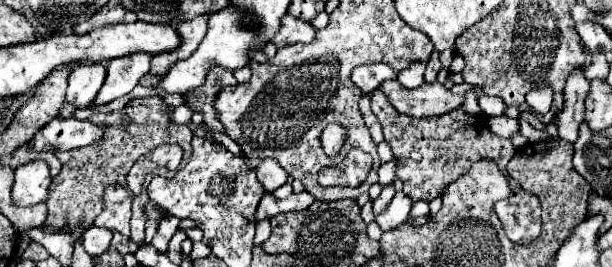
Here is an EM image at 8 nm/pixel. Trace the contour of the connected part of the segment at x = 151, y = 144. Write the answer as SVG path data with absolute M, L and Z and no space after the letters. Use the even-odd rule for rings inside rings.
M156 96L130 98L122 110L90 116L92 122L106 122L106 138L102 138L102 142L94 142L94 146L76 148L76 150L68 150L68 152L56 152L58 160L62 162L62 170L50 184L50 198L46 200L48 220L44 226L58 226L62 232L70 232L70 230L76 230L78 226L94 224L94 218L102 210L102 194L104 194L106 186L110 186L110 184L126 186L126 174L130 172L134 162L142 154L154 150L160 144L186 146L184 154L186 156L192 154L190 128L170 124L170 120L166 118L166 110L172 112L174 108L168 108L162 102L162 98L156 98ZM122 110L126 110L126 114L130 114L130 118L134 118L134 122L130 122L130 126L122 126Z

